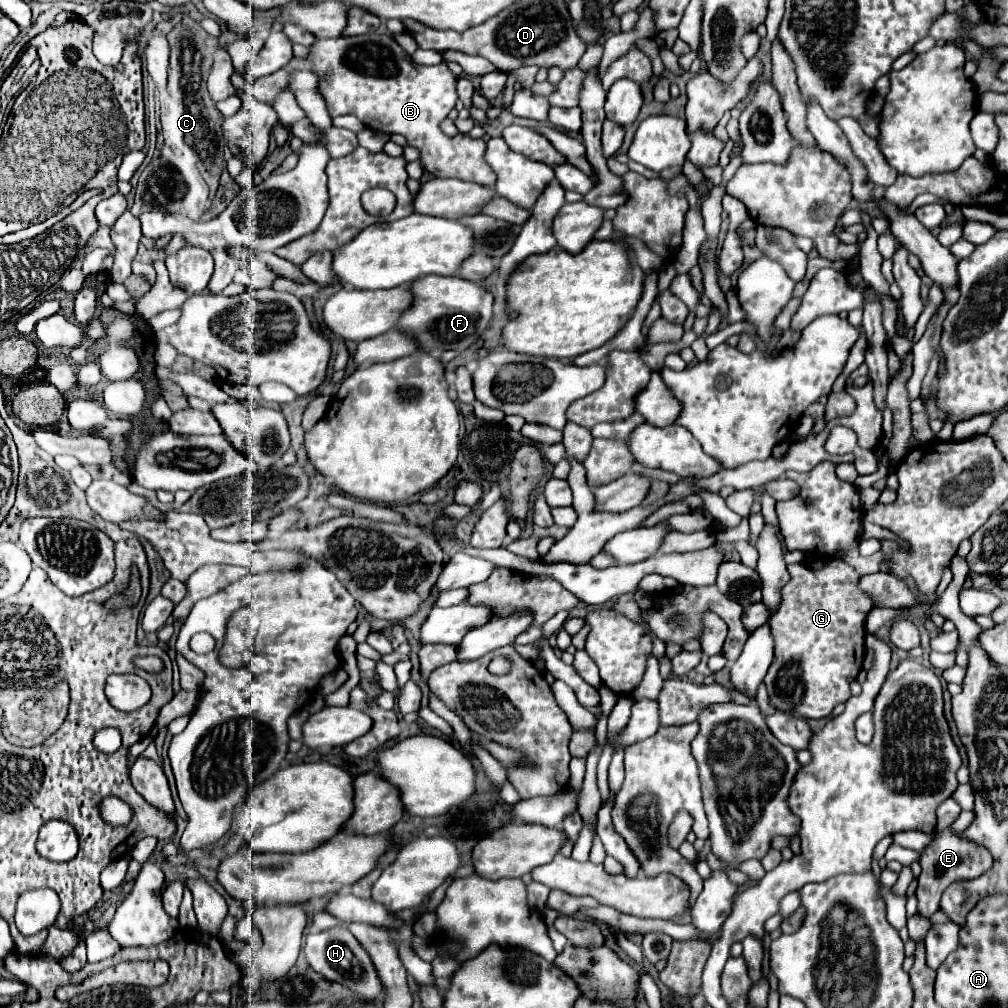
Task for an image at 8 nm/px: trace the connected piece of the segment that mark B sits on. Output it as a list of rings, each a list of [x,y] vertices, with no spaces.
[[[363,34],[363,36],[343,36],[317,40],[307,58],[293,56],[281,70],[259,78],[251,94],[269,106],[275,98],[289,90],[291,72],[313,72],[319,78],[319,94],[327,102],[329,116],[353,114],[367,128],[385,134],[403,134],[407,144],[421,152],[421,164],[427,172],[437,178],[459,178],[467,182],[477,182],[483,186],[495,186],[495,172],[487,168],[485,150],[487,142],[473,140],[468,134],[445,136],[439,128],[441,120],[447,118],[449,110],[455,106],[455,76],[445,62],[437,66],[415,66],[411,58],[401,50],[393,36],[387,34]]]

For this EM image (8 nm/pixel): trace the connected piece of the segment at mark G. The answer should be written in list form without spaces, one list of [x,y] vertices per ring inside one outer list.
[[[831,560],[819,570],[807,564],[791,564],[789,574],[791,580],[787,588],[783,588],[781,608],[771,618],[775,660],[765,676],[765,684],[769,690],[769,700],[777,706],[777,710],[795,712],[795,716],[803,718],[825,718],[837,704],[847,702],[851,696],[849,684],[857,678],[865,656],[865,630],[861,628],[865,626],[869,610],[875,608],[875,600],[859,588],[861,574],[843,564],[843,560]]]

